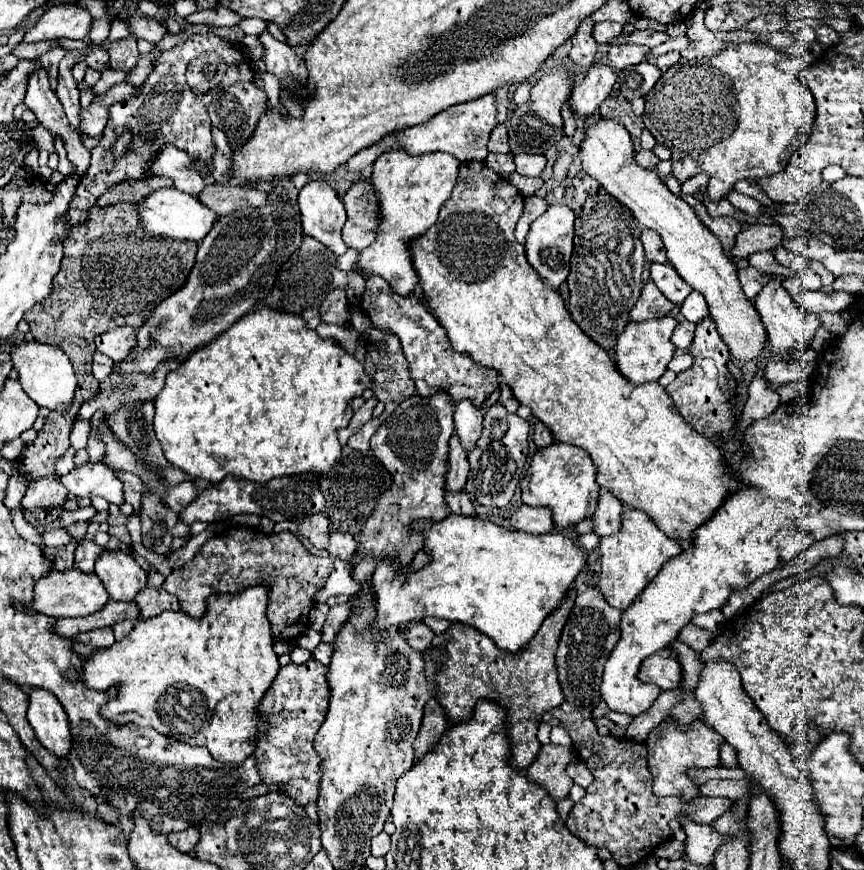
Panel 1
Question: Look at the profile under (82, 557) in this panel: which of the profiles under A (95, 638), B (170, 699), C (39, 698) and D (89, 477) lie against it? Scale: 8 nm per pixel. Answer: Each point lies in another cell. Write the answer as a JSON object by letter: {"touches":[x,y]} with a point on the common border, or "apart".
{"A":"apart","B":"apart","C":"apart","D":"apart"}

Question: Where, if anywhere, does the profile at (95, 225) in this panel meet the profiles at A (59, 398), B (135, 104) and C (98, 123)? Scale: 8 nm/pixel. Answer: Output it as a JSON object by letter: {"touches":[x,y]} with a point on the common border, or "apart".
{"A":{"touches":[72,368]},"B":{"touches":[84,223]},"C":"apart"}

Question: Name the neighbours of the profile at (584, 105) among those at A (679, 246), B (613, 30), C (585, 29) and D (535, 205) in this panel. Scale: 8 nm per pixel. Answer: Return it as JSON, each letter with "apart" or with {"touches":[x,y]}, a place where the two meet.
{"A":{"touches":[588,117]},"B":"apart","C":{"touches":[589,66]},"D":"apart"}

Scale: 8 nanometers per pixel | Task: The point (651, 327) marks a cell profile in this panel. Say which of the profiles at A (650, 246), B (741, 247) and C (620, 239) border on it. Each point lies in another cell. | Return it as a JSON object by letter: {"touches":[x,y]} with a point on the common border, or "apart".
{"A":"apart","B":"apart","C":{"touches":[617,335]}}

